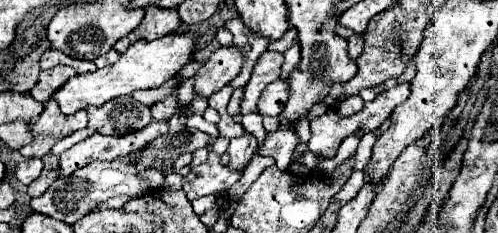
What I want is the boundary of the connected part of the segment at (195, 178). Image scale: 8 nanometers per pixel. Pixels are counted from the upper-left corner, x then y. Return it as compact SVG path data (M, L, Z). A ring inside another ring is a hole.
M210 152L210 158L204 164L194 166L192 172L182 180L182 190L186 190L188 200L194 200L200 196L229 190L240 178L238 170L230 170L228 166L220 164L218 156Z

